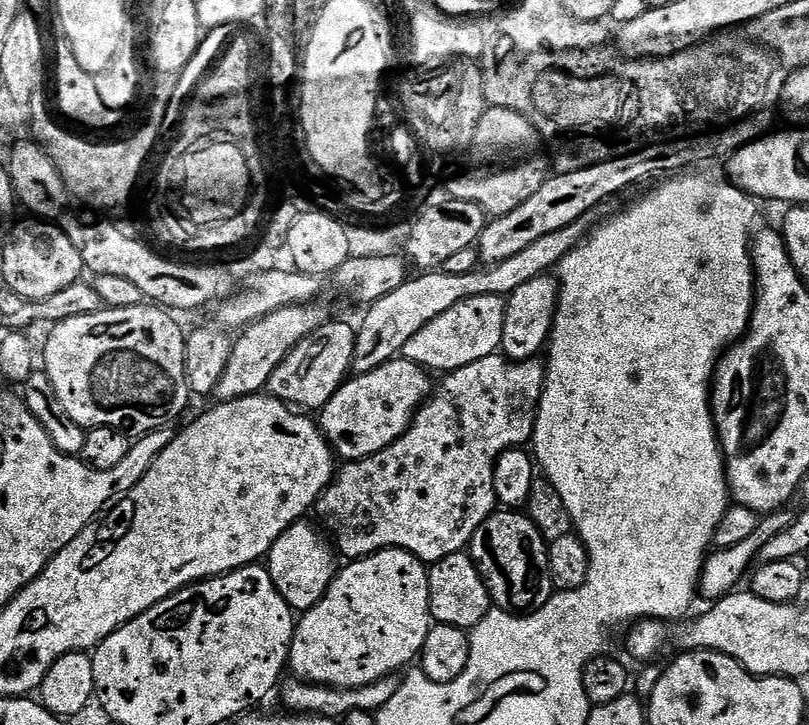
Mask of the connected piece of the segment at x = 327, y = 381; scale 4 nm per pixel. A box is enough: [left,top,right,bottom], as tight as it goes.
[267,322,357,410]

